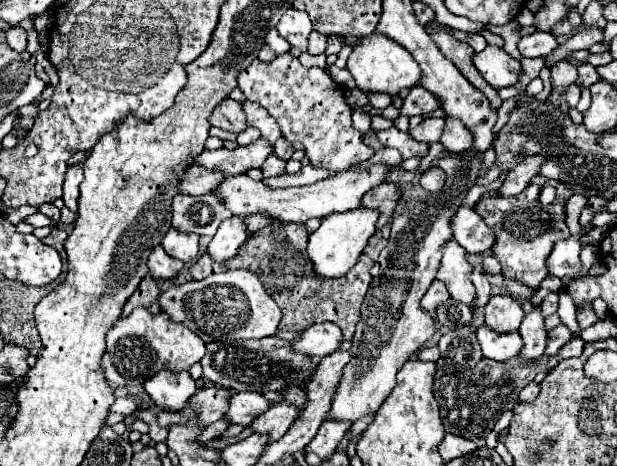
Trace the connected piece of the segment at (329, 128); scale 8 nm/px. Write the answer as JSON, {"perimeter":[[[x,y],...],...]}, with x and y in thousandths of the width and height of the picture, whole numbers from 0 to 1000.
{"perimeter":[[[459,114],[439,135],[413,127],[387,161],[387,191],[404,217],[420,221],[449,255],[465,303],[494,315],[507,358],[556,371],[608,328],[588,307],[588,285],[569,268],[569,230],[559,217],[559,191],[549,187],[527,148],[498,148],[472,114]]]}

